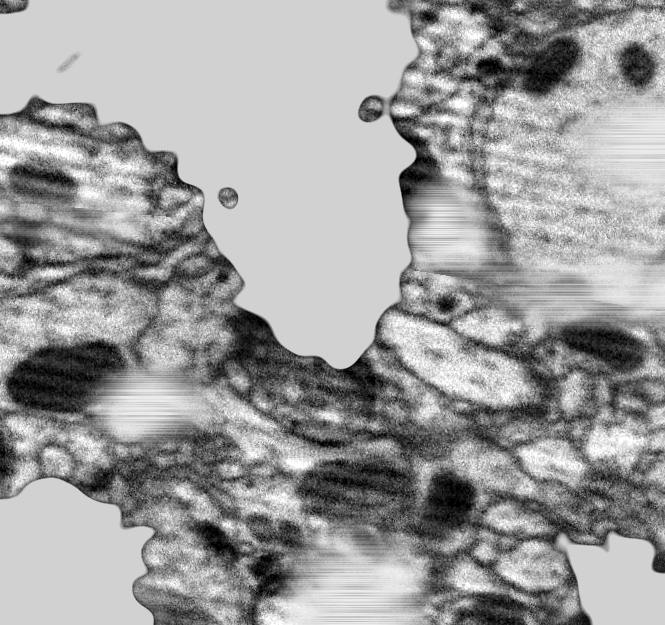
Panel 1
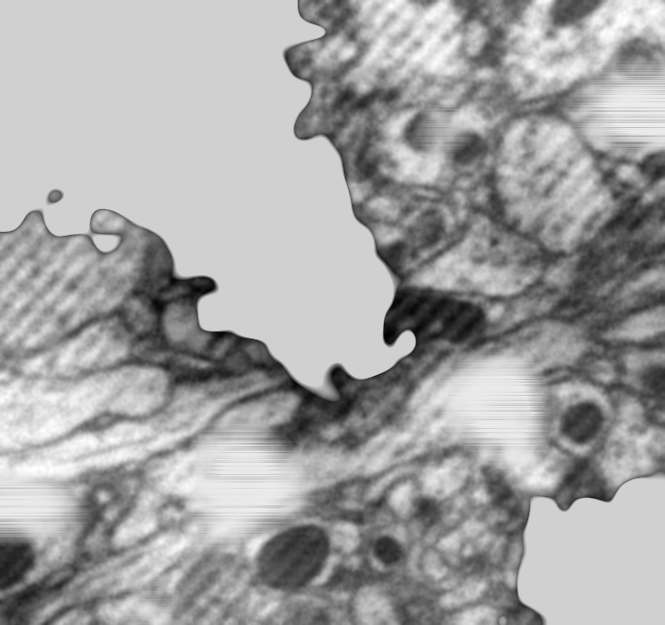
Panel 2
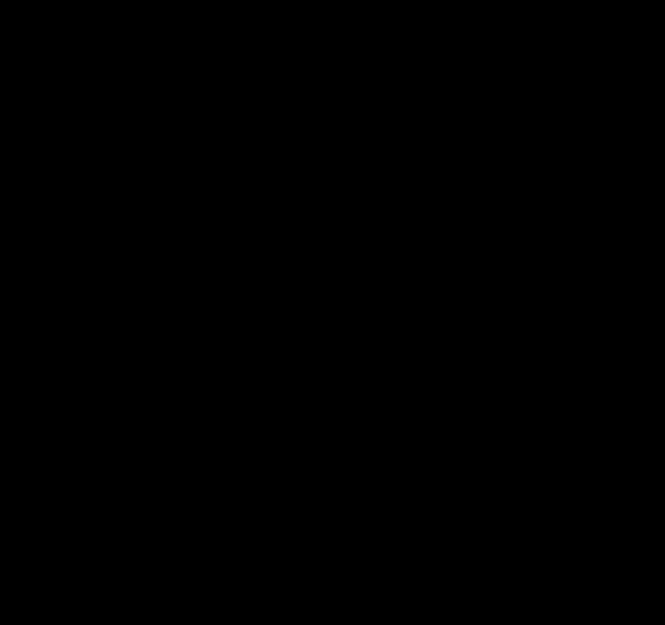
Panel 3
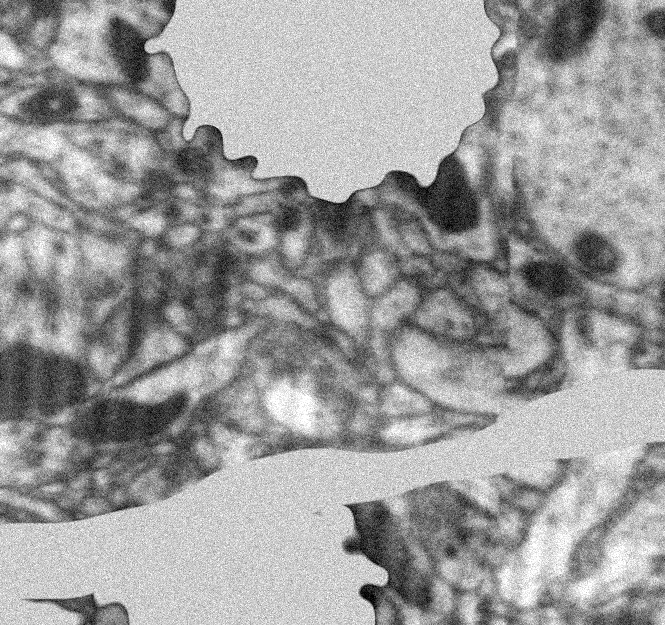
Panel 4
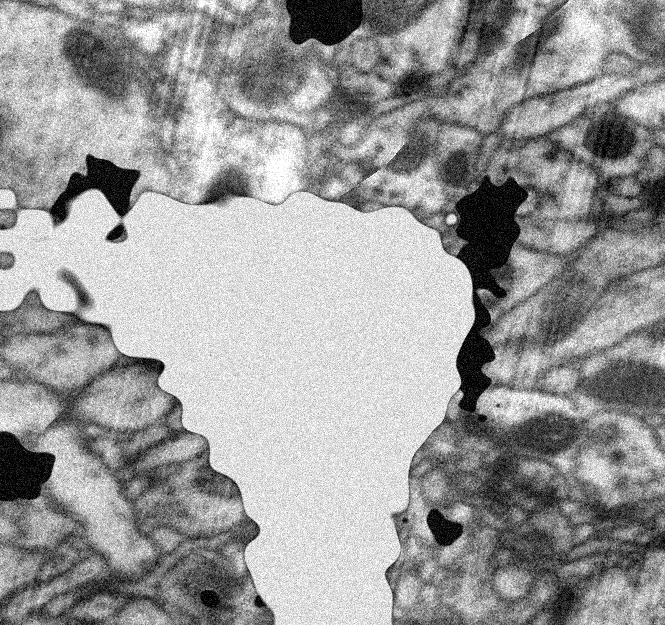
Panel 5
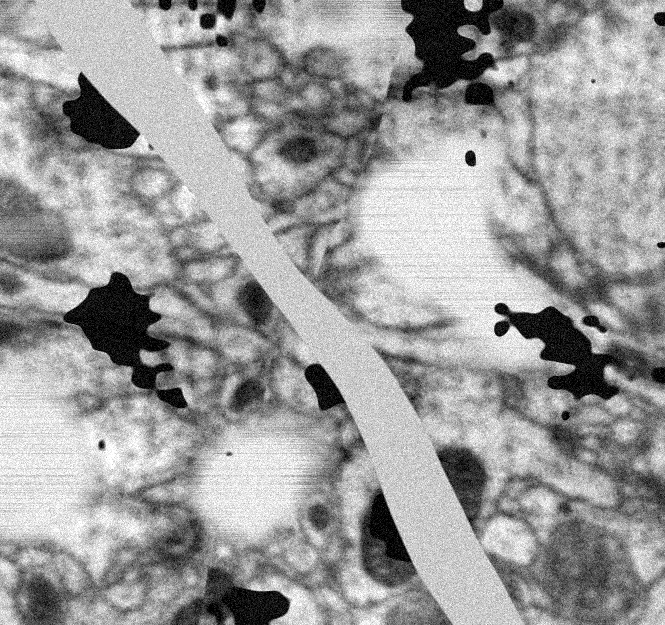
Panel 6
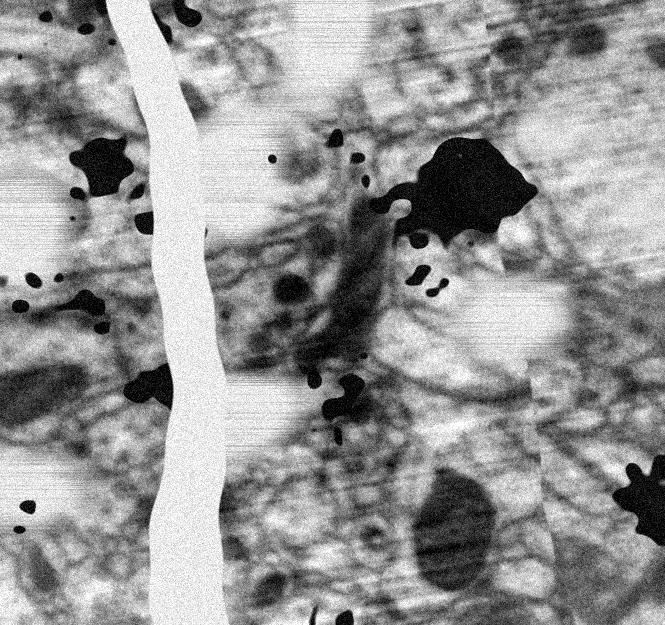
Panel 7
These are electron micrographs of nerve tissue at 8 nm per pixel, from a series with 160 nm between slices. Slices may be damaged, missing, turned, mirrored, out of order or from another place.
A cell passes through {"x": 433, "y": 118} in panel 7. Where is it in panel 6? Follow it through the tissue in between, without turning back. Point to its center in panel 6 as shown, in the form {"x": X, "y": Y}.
{"x": 506, "y": 72}

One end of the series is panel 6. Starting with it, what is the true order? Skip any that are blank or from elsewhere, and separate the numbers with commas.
6, 7, 1, 4, 5, 2

